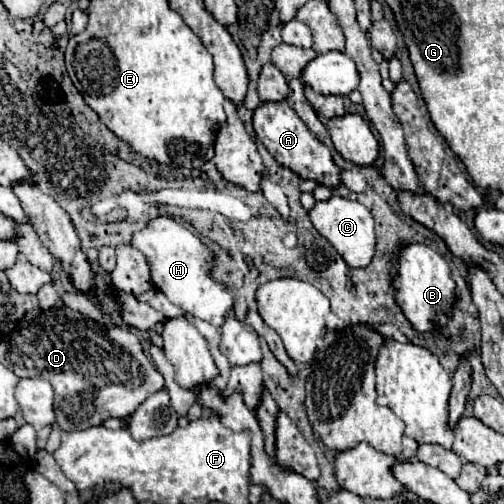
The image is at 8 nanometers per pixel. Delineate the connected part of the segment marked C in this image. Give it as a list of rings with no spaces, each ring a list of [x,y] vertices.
[[[331,195],[327,201],[315,201],[313,209],[309,211],[309,219],[313,227],[341,253],[341,257],[347,261],[349,267],[367,267],[371,263],[371,257],[375,253],[375,223],[371,213],[357,201],[343,199],[337,195]]]

